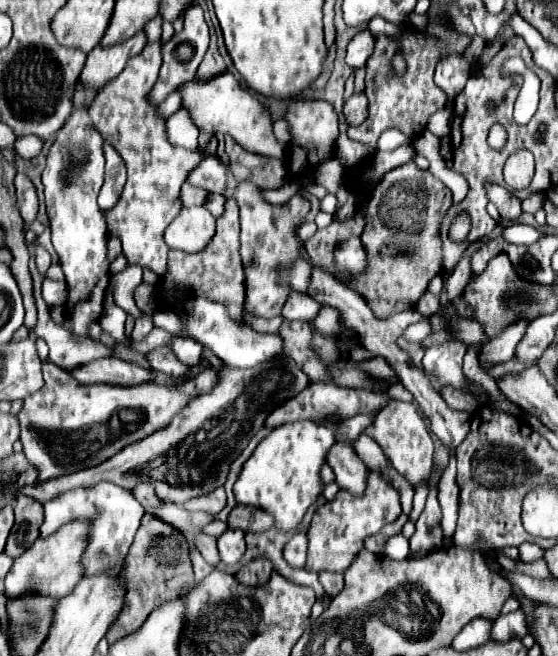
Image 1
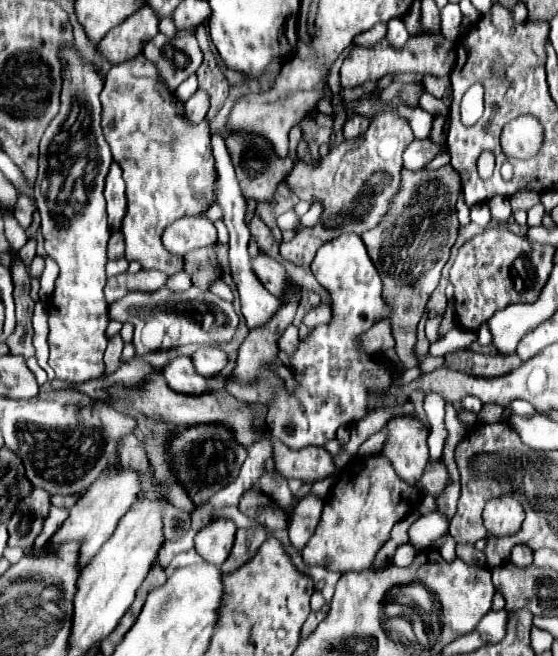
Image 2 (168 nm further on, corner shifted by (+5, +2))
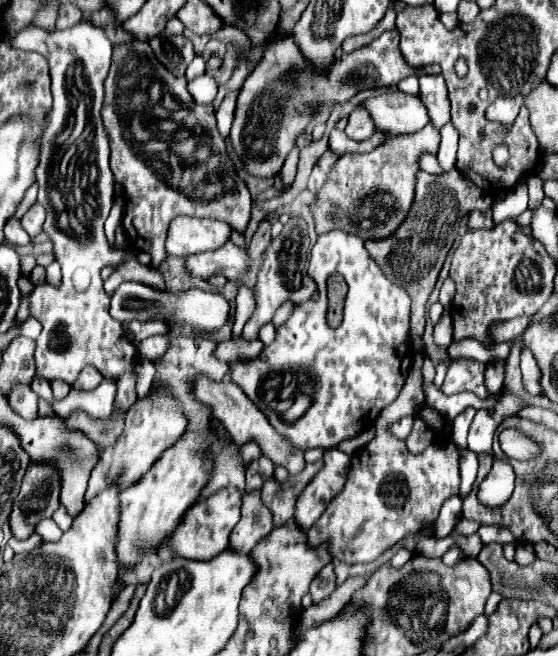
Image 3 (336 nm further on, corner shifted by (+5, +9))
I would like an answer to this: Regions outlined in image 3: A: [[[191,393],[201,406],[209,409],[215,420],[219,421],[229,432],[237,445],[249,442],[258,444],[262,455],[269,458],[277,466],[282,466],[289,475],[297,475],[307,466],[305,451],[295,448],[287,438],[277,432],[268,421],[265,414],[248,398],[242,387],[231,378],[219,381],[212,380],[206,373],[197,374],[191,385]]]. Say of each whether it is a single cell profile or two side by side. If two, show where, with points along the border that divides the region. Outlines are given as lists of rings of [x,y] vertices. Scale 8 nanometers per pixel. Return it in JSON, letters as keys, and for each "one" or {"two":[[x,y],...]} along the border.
{"A":"one"}

